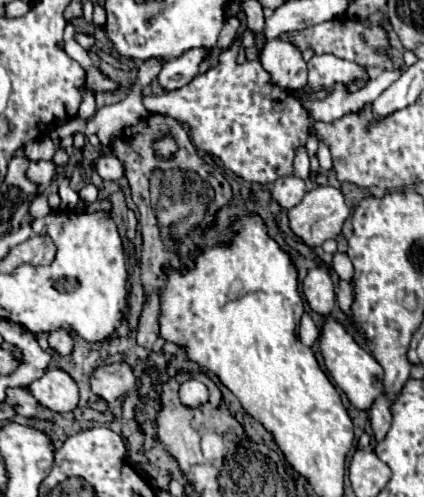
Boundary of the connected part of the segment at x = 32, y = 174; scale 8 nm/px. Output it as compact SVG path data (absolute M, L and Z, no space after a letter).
M30 162L28 166L28 180L32 180L38 186L50 184L54 178L54 162Z

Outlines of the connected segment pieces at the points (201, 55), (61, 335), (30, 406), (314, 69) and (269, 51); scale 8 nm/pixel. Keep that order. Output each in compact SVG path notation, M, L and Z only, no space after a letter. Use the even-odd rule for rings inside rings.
M192 48L184 52L184 56L178 56L176 60L168 60L162 66L162 72L158 76L158 82L164 90L178 90L186 86L196 74L200 62L210 54L210 48Z
M64 328L54 330L54 332L48 336L48 344L50 344L50 348L52 348L52 350L56 350L60 356L70 354L70 352L72 352L72 348L74 348L72 336L70 336Z
M6 388L6 402L16 410L20 416L34 416L36 414L36 398L24 388Z
M314 54L308 60L308 86L312 90L334 88L336 84L348 84L360 76L366 76L366 70L362 66L332 54L324 56Z
M280 38L268 40L262 48L260 62L272 74L272 82L280 84L282 88L296 90L296 88L306 86L306 62L302 58L302 52L292 42L283 42Z

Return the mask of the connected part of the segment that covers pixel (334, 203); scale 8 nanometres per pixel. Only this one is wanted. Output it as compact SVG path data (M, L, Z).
M318 186L306 192L302 202L288 210L290 230L310 248L336 238L348 216L350 210L342 192L332 186Z

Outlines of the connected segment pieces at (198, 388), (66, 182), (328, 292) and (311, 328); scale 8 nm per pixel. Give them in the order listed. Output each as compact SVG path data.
M188 378L186 382L182 382L178 394L180 394L180 402L188 408L198 408L208 402L208 388L196 378Z
M68 176L60 182L60 186L58 186L58 194L60 194L60 200L62 200L60 210L64 210L64 212L74 210L76 202L78 202L78 192L74 192L74 190L70 188L70 178L68 178Z
M312 268L308 270L308 276L302 282L302 292L310 308L320 314L328 316L336 304L336 294L334 294L334 284L330 274L324 268Z
M304 314L302 322L300 322L300 340L306 346L312 346L318 340L318 328L316 328L316 324L312 322L312 318L308 314Z

